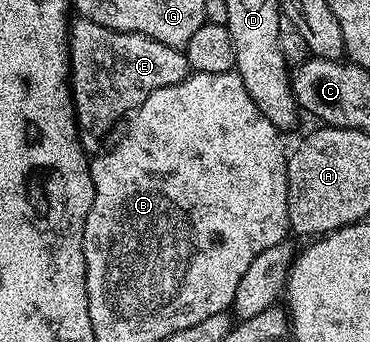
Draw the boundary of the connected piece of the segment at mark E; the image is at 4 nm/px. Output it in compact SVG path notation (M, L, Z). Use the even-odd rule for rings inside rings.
M75 18L70 21L67 34L67 53L71 59L71 101L75 107L75 122L80 133L91 140L99 140L123 115L134 113L153 94L165 86L177 86L189 75L186 51L165 46L136 32L118 32L92 20Z

